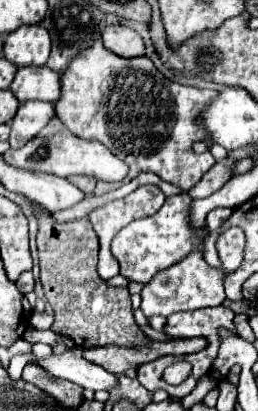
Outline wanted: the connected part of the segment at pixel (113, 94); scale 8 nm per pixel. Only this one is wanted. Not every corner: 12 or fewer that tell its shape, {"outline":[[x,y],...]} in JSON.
{"outline":[[101,40],[61,76],[57,118],[189,192],[211,170],[215,90]]}

